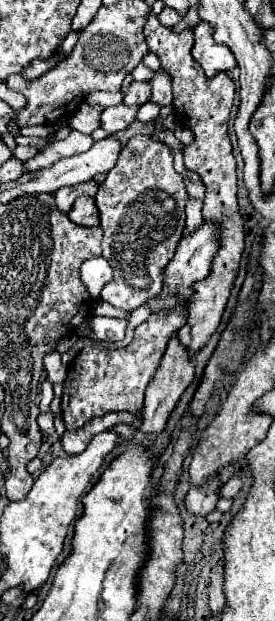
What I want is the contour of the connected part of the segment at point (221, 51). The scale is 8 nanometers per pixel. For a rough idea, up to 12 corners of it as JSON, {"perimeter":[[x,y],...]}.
{"perimeter":[[197,24],[191,56],[207,78],[237,66],[231,50],[213,40],[213,28]]}

